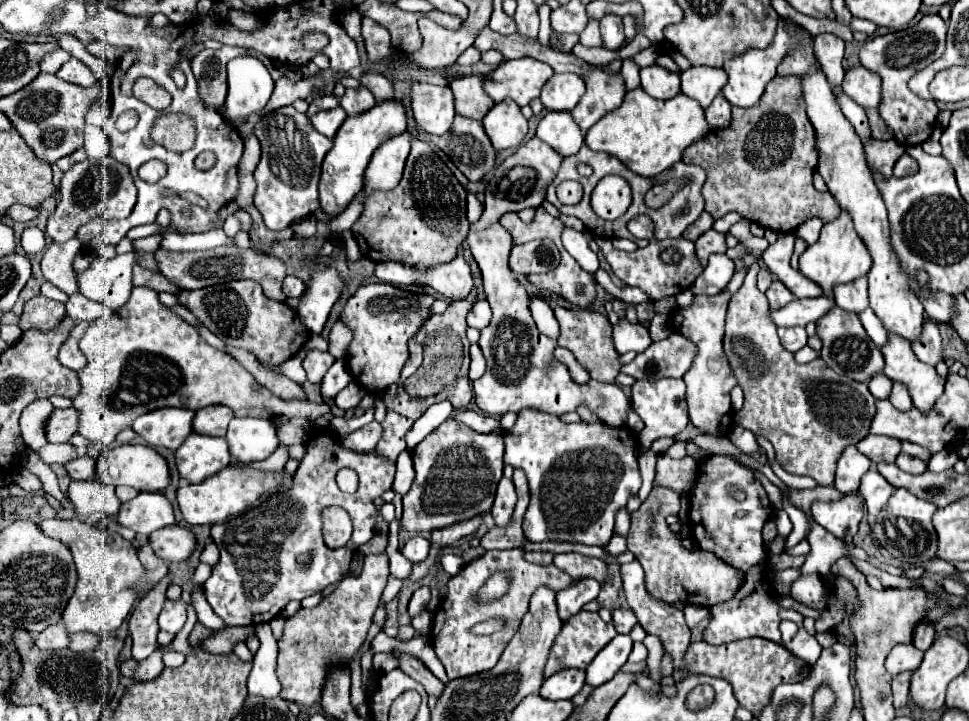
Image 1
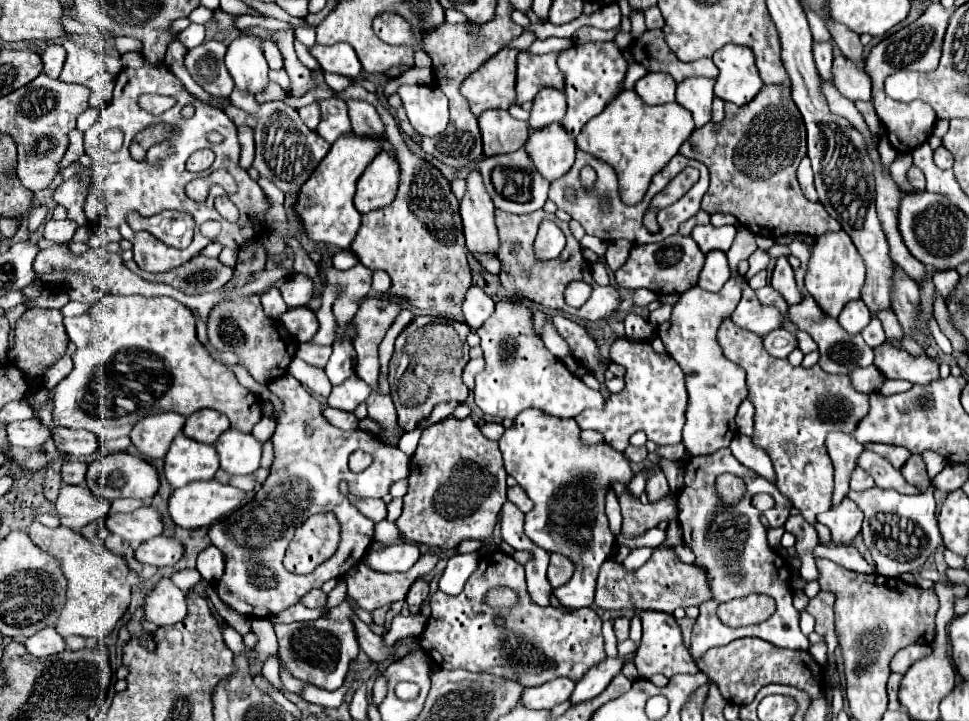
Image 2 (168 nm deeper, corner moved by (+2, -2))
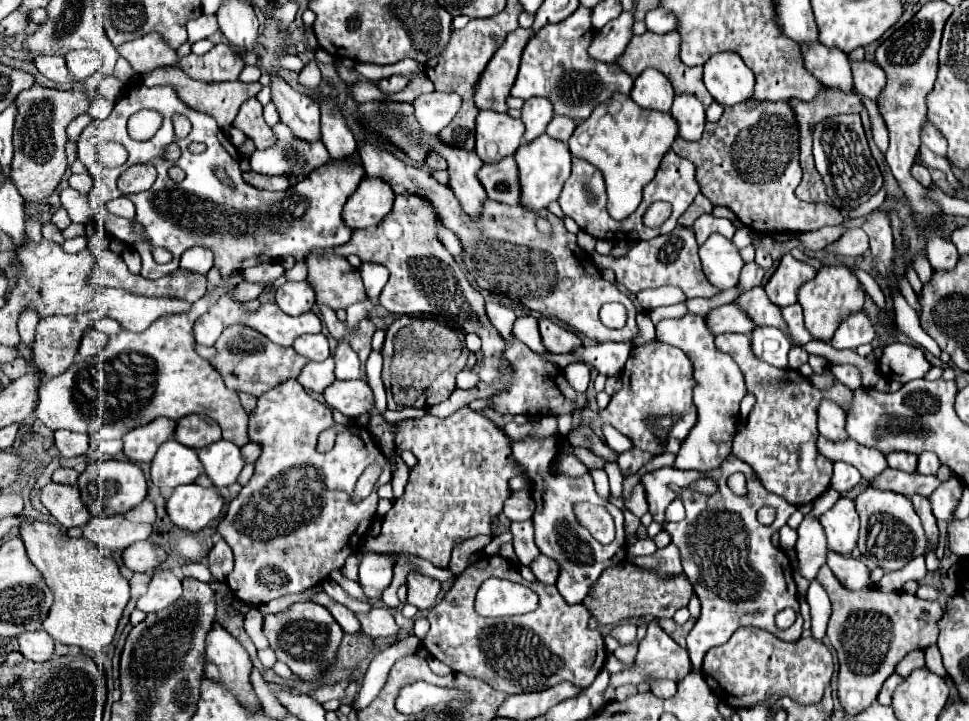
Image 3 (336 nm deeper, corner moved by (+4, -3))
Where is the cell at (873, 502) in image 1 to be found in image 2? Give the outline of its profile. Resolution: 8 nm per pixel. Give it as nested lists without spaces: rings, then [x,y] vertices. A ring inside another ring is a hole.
[[[854,468],[852,476],[850,476],[850,490],[868,490],[874,488],[874,480],[870,476],[866,476],[866,472],[862,468]]]

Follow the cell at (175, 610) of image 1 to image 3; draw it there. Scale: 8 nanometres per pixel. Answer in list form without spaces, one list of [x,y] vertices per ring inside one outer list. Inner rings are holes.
[[[156,571],[148,591],[144,597],[138,599],[138,609],[148,613],[158,613],[166,607],[170,607],[178,597],[182,595],[182,583],[172,571]]]

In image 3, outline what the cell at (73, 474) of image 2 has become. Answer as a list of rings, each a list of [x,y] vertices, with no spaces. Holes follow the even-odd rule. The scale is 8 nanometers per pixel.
[[[60,467],[60,469],[54,471],[52,481],[54,481],[54,483],[62,483],[62,485],[76,485],[76,481],[78,481],[78,471],[76,471],[76,469]]]

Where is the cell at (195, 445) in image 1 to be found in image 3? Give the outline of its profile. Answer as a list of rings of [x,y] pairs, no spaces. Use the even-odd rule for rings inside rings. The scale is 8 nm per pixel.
[[[166,441],[152,459],[152,483],[160,489],[174,489],[184,483],[194,483],[204,473],[204,465],[198,459],[198,451],[178,443]]]

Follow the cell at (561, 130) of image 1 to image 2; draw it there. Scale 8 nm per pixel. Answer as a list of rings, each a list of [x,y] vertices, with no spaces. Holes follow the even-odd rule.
[[[558,122],[532,132],[524,150],[548,182],[562,178],[572,168],[576,156],[574,138]]]

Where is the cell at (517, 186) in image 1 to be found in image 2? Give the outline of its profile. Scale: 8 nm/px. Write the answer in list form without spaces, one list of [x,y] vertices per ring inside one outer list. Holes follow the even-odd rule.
[[[520,148],[512,154],[482,158],[478,162],[478,168],[484,178],[484,186],[486,186],[488,194],[492,196],[494,206],[500,210],[506,210],[512,214],[530,214],[534,210],[540,210],[544,206],[544,202],[548,200],[548,182],[538,174],[538,170],[534,168],[534,164],[524,148]]]

